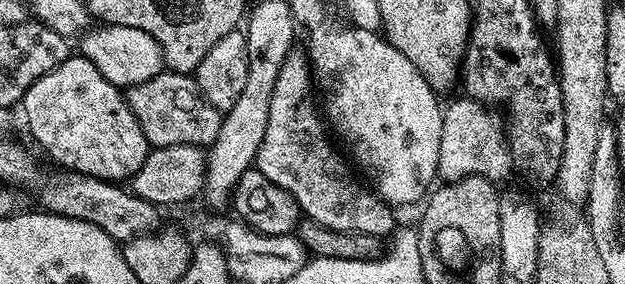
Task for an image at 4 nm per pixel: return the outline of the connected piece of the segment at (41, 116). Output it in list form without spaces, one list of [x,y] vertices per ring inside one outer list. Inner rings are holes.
[[[71,55],[55,71],[31,83],[24,109],[30,135],[51,160],[61,164],[62,170],[123,183],[143,167],[149,154],[151,146],[131,111],[126,94],[107,83],[99,67],[86,57]]]

